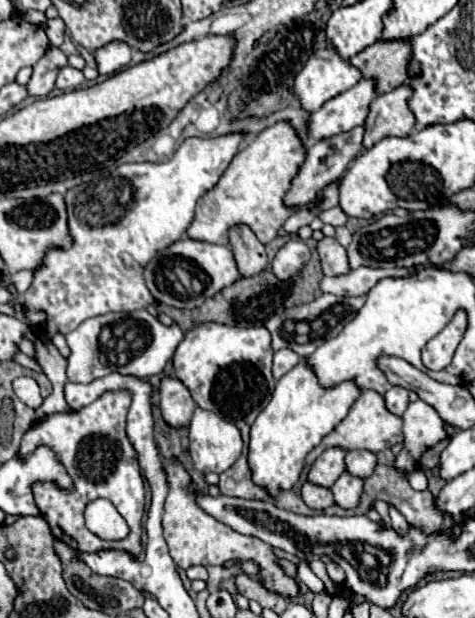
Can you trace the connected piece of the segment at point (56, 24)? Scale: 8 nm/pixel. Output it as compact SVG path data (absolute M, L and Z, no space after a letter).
M60 17L48 19L48 21L44 23L44 31L46 31L46 37L48 37L50 45L54 45L54 47L60 47L60 45L62 45L66 25L64 25L64 21L62 21Z

